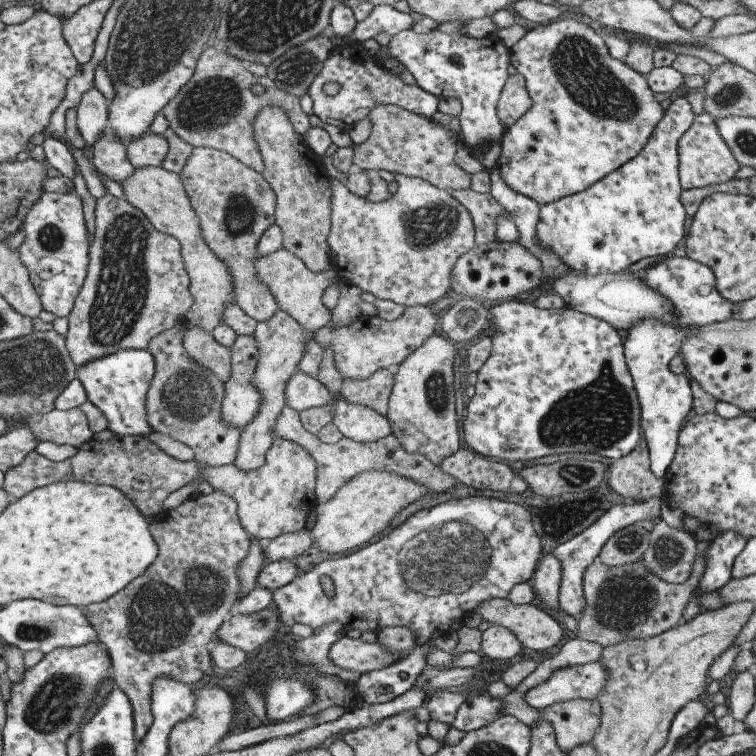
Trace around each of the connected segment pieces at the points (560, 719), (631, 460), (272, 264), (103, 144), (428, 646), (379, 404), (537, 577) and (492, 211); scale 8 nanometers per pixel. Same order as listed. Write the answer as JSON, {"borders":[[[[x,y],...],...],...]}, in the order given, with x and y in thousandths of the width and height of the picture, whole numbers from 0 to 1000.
{"borders":[[[[788,926],[737,929],[713,942],[729,958],[742,995],[753,995],[766,984],[776,984],[792,962],[794,935]]],[[[848,579],[839,595],[808,611],[803,619],[803,643],[821,659],[835,659],[843,664],[877,657],[880,638],[866,632],[858,614],[856,590]]],[[[369,328],[353,339],[337,339],[332,349],[337,352],[337,368],[353,378],[353,386],[358,386],[368,409],[385,418],[398,434],[415,439],[433,430],[438,411],[427,405],[425,392],[435,376],[451,373],[438,353],[427,360],[409,360],[403,349],[377,328]]],[[[143,172],[128,183],[120,196],[120,216],[126,228],[136,230],[142,238],[160,243],[160,238],[168,238],[177,228],[176,220],[168,213],[167,190],[146,180]]],[[[604,833],[591,836],[591,839],[583,839],[583,841],[575,841],[575,844],[565,847],[565,849],[557,852],[557,854],[544,856],[538,869],[530,870],[525,873],[525,876],[509,881],[509,884],[478,892],[472,902],[470,902],[476,926],[480,926],[481,931],[500,931],[515,929],[520,926],[520,923],[530,921],[530,918],[534,918],[546,909],[549,898],[565,880],[562,868],[565,868],[570,860],[583,860],[590,864],[597,864],[602,857],[602,852],[604,852],[604,847],[607,847]]],[[[515,489],[493,492],[483,503],[454,503],[451,524],[464,534],[480,534],[509,552],[521,497]]],[[[721,733],[714,739],[708,757],[705,757],[705,762],[702,762],[702,770],[705,770],[706,787],[713,788],[710,792],[721,803],[737,810],[742,820],[745,820],[746,829],[761,837],[762,820],[753,815],[753,812],[747,812],[739,804],[739,796],[737,796],[741,775],[741,749],[739,743],[729,733]]],[[[591,251],[623,288],[627,298],[627,324],[636,325],[653,319],[655,291],[668,278],[644,255],[628,255],[619,251]]]]}

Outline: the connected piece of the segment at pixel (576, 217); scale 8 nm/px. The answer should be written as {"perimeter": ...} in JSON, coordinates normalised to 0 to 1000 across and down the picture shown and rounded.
{"perimeter":[[[906,127],[888,132],[885,143],[865,175],[857,181],[848,201],[827,214],[812,228],[803,230],[775,251],[739,262],[739,265],[716,271],[713,275],[712,300],[708,302],[710,320],[742,341],[750,349],[753,360],[784,365],[790,362],[815,362],[828,358],[832,352],[861,339],[886,339],[888,333],[903,321],[909,311],[911,288],[898,267],[899,245],[897,235],[896,188],[914,168],[919,151]]]}

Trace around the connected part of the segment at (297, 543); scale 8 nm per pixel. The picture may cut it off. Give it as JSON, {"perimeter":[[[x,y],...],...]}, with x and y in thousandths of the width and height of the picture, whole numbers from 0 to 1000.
{"perimeter":[[[402,698],[394,704],[372,706],[361,712],[351,725],[348,733],[354,743],[366,741],[385,741],[392,735],[402,733],[414,724],[414,714],[407,700]]]}

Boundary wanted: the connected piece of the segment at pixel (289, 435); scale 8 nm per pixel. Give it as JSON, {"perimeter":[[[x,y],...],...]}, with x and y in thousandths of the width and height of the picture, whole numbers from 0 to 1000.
{"perimeter":[[[380,537],[372,540],[372,545],[364,553],[364,561],[358,563],[358,577],[364,581],[390,585],[414,606],[418,616],[417,630],[417,664],[427,667],[438,661],[440,655],[459,635],[485,623],[511,623],[528,627],[533,632],[546,635],[549,640],[560,640],[566,651],[591,651],[601,648],[602,635],[585,624],[579,616],[571,614],[562,603],[557,601],[541,601],[533,593],[528,593],[528,585],[522,577],[513,575],[493,586],[472,586],[462,579],[452,578],[446,586],[429,587],[421,583],[417,575],[409,574],[398,558],[396,558],[394,546]]]}

